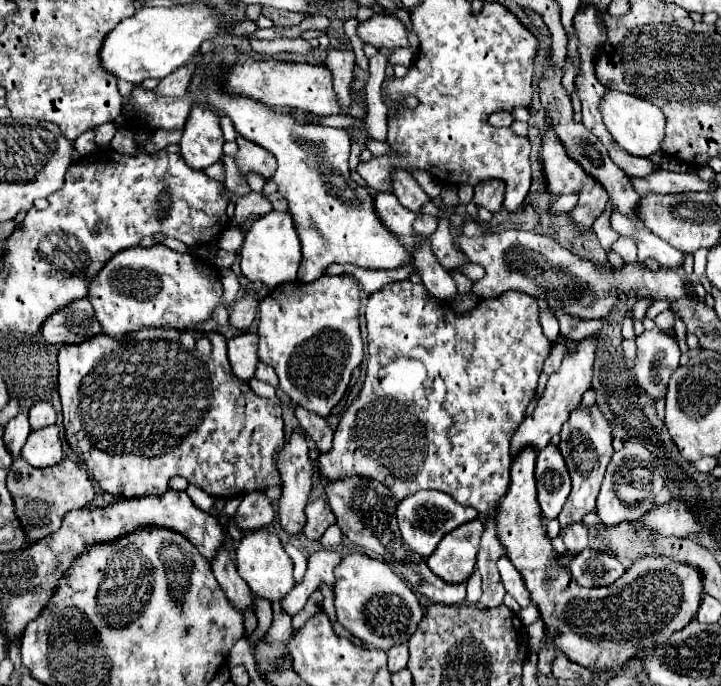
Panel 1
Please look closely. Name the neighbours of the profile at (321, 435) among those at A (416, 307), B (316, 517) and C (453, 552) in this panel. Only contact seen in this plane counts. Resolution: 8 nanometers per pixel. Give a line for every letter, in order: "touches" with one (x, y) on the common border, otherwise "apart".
A: touches (332, 444)
B: apart
C: apart

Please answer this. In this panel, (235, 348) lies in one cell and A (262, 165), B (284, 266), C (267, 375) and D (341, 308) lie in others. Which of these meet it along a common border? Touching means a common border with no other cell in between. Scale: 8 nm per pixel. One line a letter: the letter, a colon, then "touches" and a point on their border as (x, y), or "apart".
A: apart
B: apart
C: touches (256, 368)
D: touches (258, 344)

